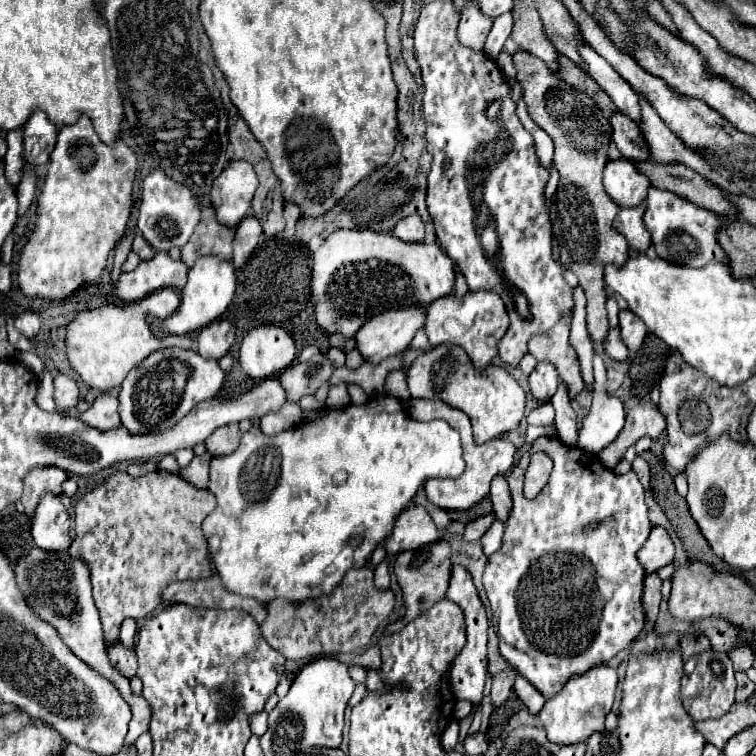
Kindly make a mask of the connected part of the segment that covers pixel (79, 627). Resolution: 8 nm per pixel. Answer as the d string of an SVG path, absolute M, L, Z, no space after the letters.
M32 549L28 555L24 555L16 565L16 581L18 587L28 601L28 605L46 621L50 623L64 645L82 659L90 669L94 669L98 675L114 683L114 687L120 691L124 701L132 709L132 727L128 731L128 743L134 743L142 733L148 731L150 719L152 719L152 707L146 703L142 695L134 695L128 679L112 667L108 653L106 653L106 641L102 637L102 625L98 619L98 611L92 601L92 585L90 585L90 571L88 565L82 559L74 559L70 553L54 553L44 549Z

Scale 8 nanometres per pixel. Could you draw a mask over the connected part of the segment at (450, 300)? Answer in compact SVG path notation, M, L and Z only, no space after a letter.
M483 291L468 292L463 297L456 297L454 293L444 295L428 305L426 317L428 319L426 319L424 331L428 333L430 343L460 345L478 371L492 365L492 359L498 355L498 343L508 329L508 313L500 295L488 295L488 299L483 299Z

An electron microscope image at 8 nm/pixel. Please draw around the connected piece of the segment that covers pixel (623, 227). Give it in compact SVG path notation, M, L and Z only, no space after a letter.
M644 205L624 207L618 211L618 217L614 221L614 229L626 237L628 247L632 251L646 251L650 245L650 235L644 227L642 213L644 213Z

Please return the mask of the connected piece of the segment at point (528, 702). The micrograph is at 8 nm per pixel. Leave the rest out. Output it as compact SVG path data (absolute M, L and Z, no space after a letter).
M516 675L516 695L522 699L522 703L530 709L530 713L540 711L540 707L544 705L544 697L540 695L540 691L536 691L536 687L532 683L528 683L528 679L524 679L522 675Z

